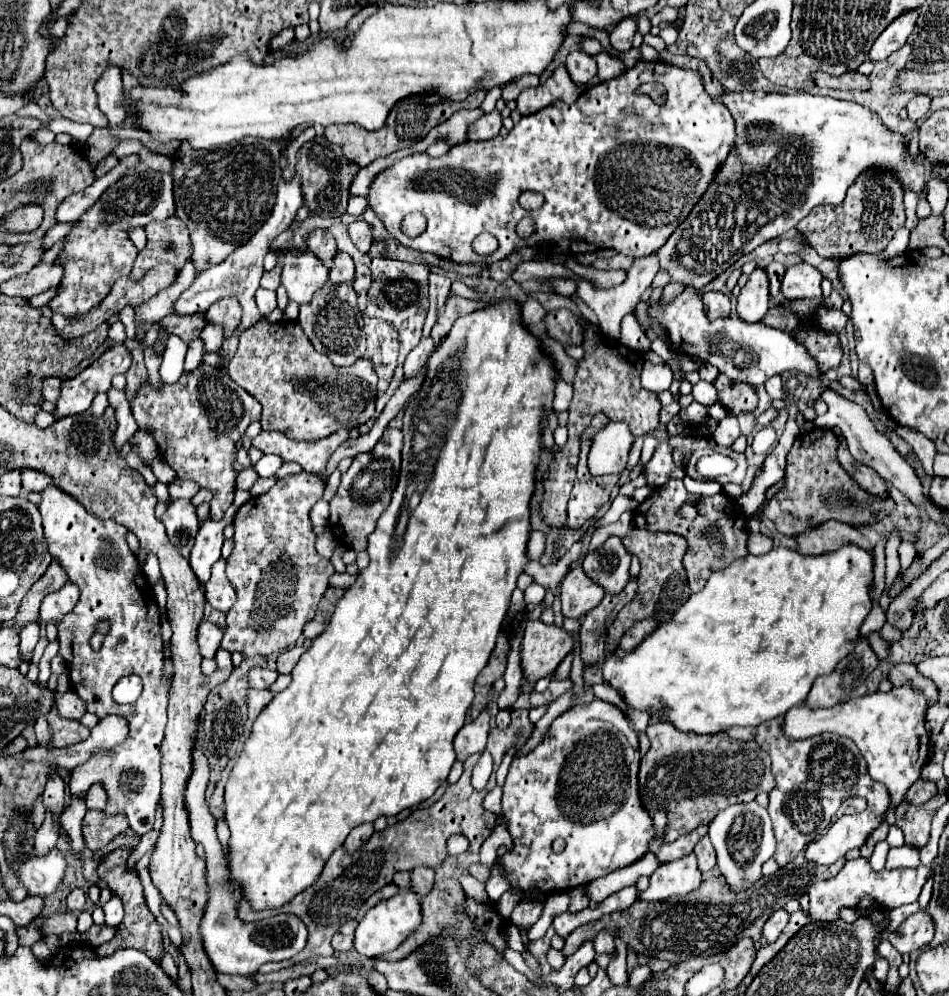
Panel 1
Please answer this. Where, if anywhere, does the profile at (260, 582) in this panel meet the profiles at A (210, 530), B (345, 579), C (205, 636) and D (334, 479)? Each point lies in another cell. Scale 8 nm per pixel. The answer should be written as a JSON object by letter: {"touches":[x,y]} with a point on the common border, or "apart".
{"A":{"touches":[235,515]},"B":{"touches":[328,579]},"C":{"touches":[222,637]},"D":{"touches":[324,488]}}

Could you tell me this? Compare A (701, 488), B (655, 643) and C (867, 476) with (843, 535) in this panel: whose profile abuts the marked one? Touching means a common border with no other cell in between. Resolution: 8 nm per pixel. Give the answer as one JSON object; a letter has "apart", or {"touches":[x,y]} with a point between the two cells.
{"A":"apart","B":{"touches":[833,552]},"C":"apart"}

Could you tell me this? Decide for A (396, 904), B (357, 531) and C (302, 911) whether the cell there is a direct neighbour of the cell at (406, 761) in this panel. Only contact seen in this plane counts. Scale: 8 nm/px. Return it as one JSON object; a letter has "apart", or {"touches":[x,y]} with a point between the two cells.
{"A":"apart","B":{"touches":[393,491]},"C":{"touches":[315,881]}}

